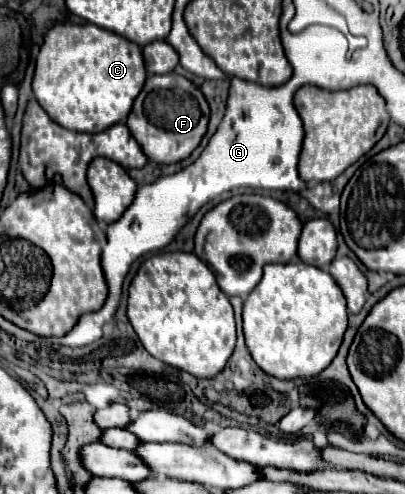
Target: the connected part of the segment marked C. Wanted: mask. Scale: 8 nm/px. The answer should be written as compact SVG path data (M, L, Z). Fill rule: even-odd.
M91 23L56 24L44 38L44 46L40 48L32 90L40 106L58 122L76 132L102 132L118 122L126 120L130 114L130 106L134 98L140 94L146 82L146 68L142 58L142 48L110 30Z

